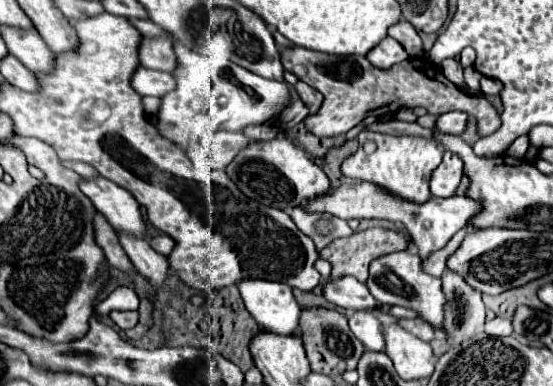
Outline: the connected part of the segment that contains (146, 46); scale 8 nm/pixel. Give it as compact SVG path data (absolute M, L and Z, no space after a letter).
M148 39L140 45L140 65L172 73L176 67L176 55L170 39Z

